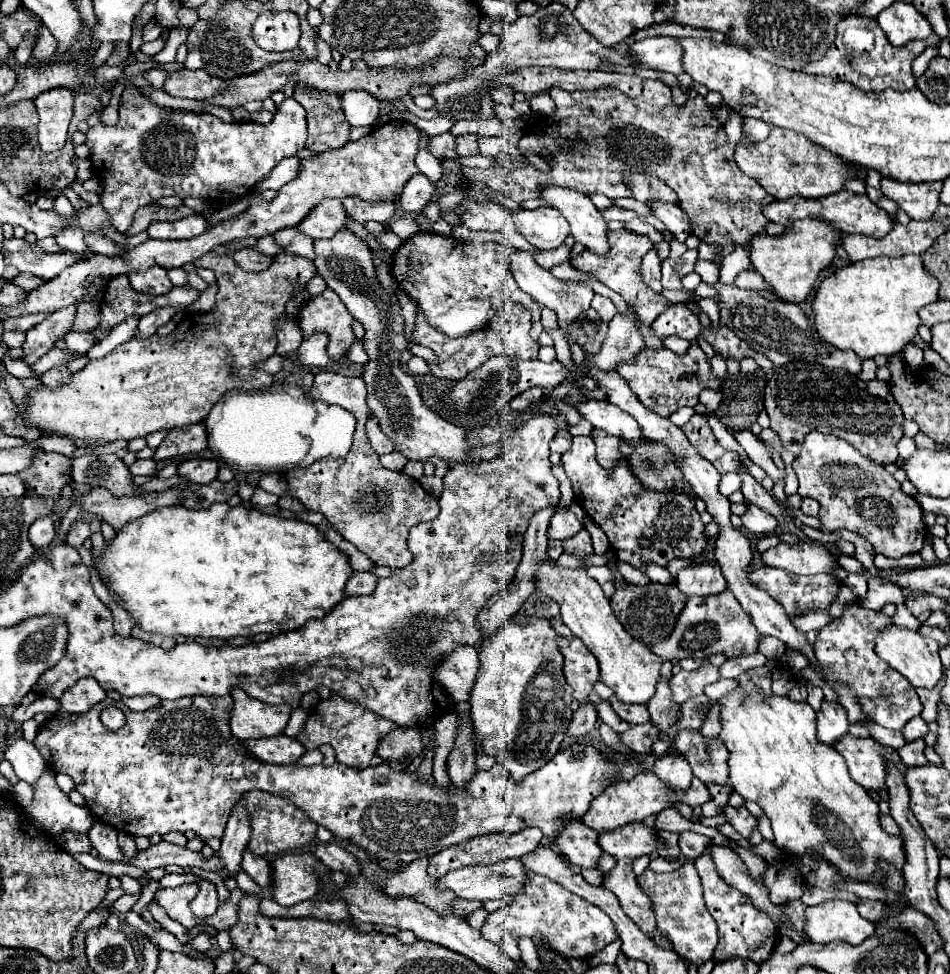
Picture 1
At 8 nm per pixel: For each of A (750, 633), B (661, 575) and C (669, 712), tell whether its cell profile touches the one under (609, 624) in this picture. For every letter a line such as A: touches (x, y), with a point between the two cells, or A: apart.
A: touches (655, 653)
B: apart
C: touches (654, 691)

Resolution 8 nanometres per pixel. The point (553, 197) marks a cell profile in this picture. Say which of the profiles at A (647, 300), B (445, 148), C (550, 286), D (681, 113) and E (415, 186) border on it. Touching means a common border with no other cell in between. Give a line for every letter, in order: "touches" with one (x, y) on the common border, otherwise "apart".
A: touches (598, 252)
B: apart
C: apart
D: touches (564, 187)
E: apart

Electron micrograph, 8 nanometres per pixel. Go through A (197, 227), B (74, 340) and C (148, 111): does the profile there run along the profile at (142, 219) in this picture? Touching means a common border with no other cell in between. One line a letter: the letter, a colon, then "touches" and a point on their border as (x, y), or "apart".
A: touches (169, 220)
B: apart
C: touches (135, 213)

